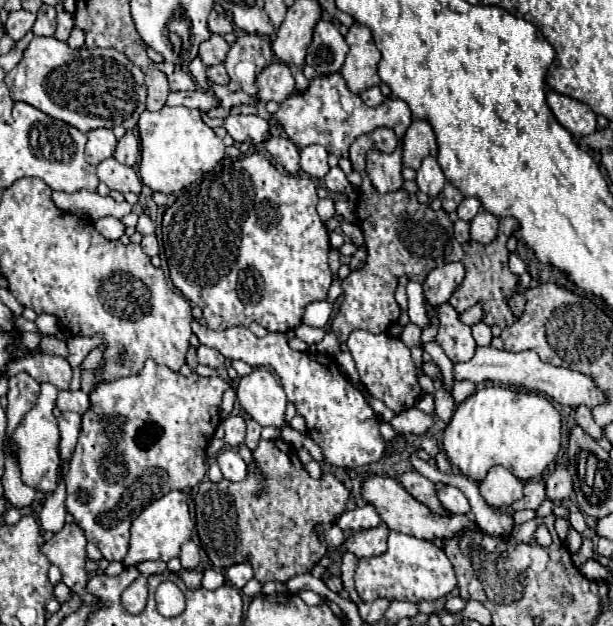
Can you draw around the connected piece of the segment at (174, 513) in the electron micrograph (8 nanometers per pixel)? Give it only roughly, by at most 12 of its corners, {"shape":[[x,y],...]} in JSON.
{"shape":[[173,490],[131,524],[125,566],[179,556],[191,538],[187,498]]}

